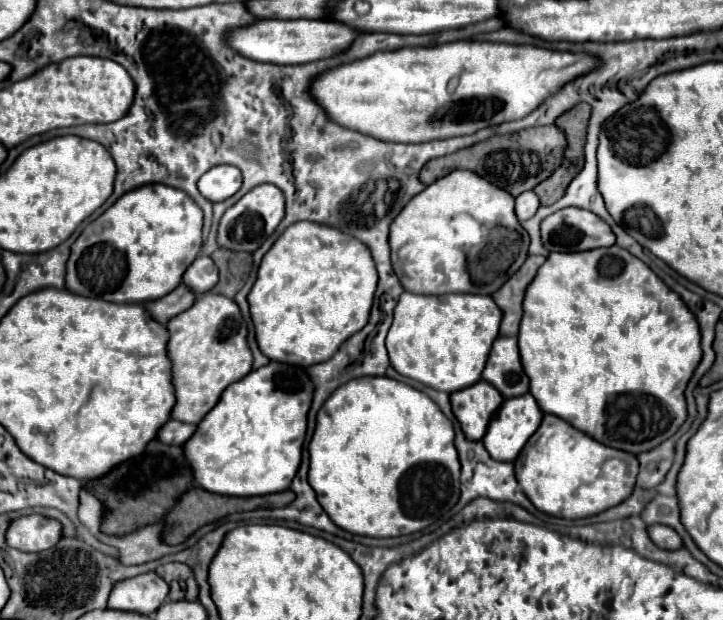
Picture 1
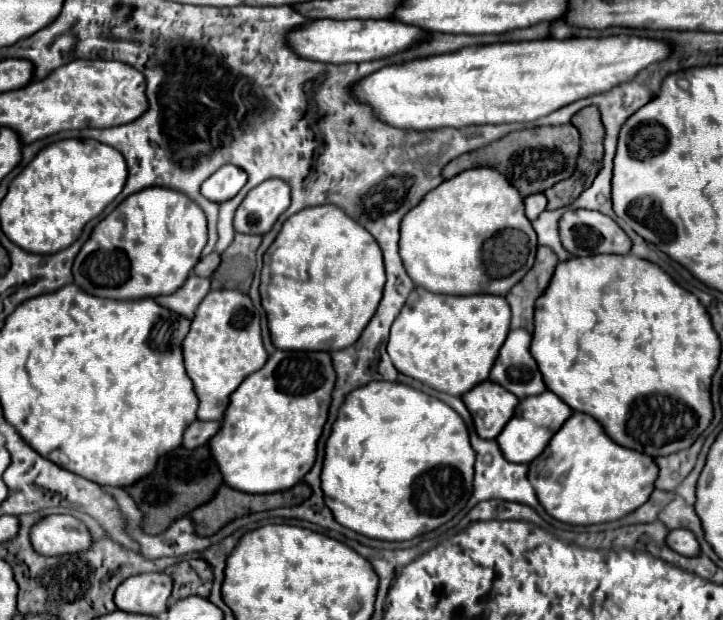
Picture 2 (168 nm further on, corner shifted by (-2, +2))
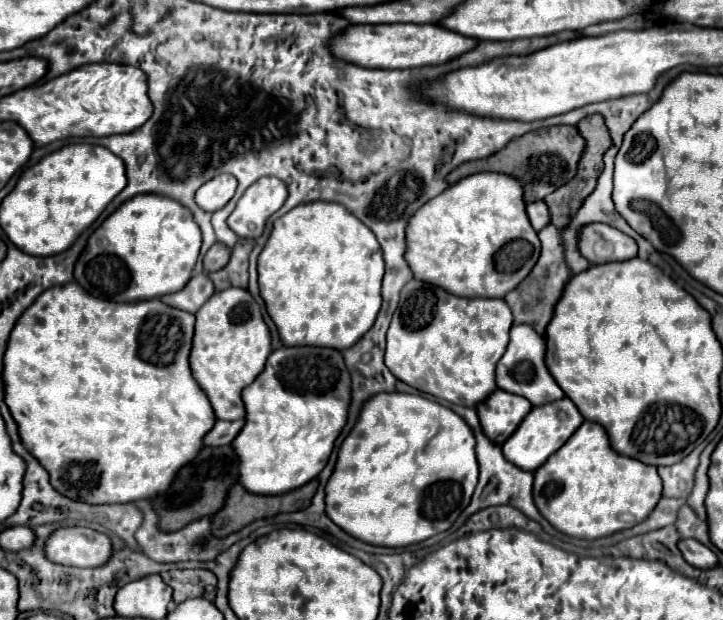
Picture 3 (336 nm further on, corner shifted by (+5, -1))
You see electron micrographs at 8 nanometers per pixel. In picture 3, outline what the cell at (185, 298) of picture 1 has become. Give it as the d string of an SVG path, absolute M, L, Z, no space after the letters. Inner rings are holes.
M195 274L191 276L191 280L185 284L183 290L161 296L159 300L173 308L195 314L211 298L211 294L213 294L213 282L207 278L207 274Z

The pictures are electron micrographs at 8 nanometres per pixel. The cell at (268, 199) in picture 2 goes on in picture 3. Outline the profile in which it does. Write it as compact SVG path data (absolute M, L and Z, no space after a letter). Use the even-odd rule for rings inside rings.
M261 178L239 198L235 210L227 218L227 224L239 238L255 240L263 234L267 218L283 206L285 198L285 182L281 182L279 178Z

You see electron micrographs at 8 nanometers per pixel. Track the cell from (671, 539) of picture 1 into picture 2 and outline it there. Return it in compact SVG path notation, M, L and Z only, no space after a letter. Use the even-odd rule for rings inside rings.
M674 529L674 531L670 531L666 543L670 545L670 549L676 549L676 553L680 553L684 557L700 555L700 543L694 537L694 533L688 531L688 529Z

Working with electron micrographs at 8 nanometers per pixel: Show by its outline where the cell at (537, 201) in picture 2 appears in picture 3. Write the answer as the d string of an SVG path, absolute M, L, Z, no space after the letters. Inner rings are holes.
M537 200L537 202L533 202L533 204L527 204L525 210L527 210L527 216L529 216L531 226L533 226L535 230L541 230L543 226L549 224L549 212L547 212L543 200Z

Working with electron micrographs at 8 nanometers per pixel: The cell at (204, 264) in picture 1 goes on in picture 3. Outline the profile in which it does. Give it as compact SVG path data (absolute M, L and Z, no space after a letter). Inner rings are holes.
M213 244L209 248L209 252L205 254L205 258L203 258L203 270L205 270L205 274L221 270L229 262L229 256L231 256L229 248L225 248L223 244Z

